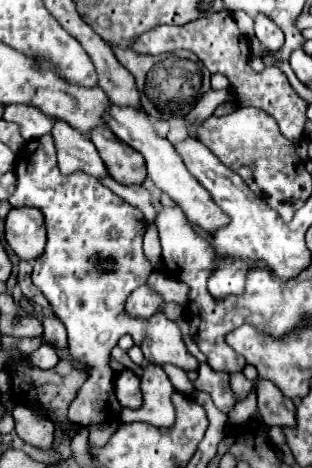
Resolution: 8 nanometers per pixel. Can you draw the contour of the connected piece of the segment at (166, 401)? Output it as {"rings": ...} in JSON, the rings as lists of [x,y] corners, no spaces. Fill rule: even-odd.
{"rings":[[[146,365],[142,375],[142,395],[144,405],[140,409],[122,409],[120,421],[144,421],[154,427],[172,427],[176,419],[176,409],[172,405],[174,387],[168,375],[158,365]]]}

